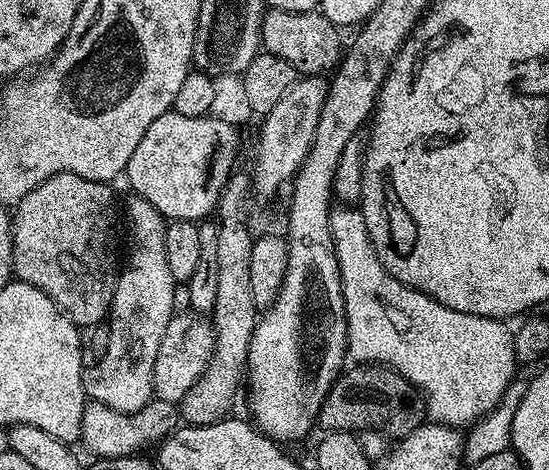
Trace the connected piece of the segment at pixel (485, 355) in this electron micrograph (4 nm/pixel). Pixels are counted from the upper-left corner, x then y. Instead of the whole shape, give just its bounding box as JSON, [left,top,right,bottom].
[331,205,517,428]

